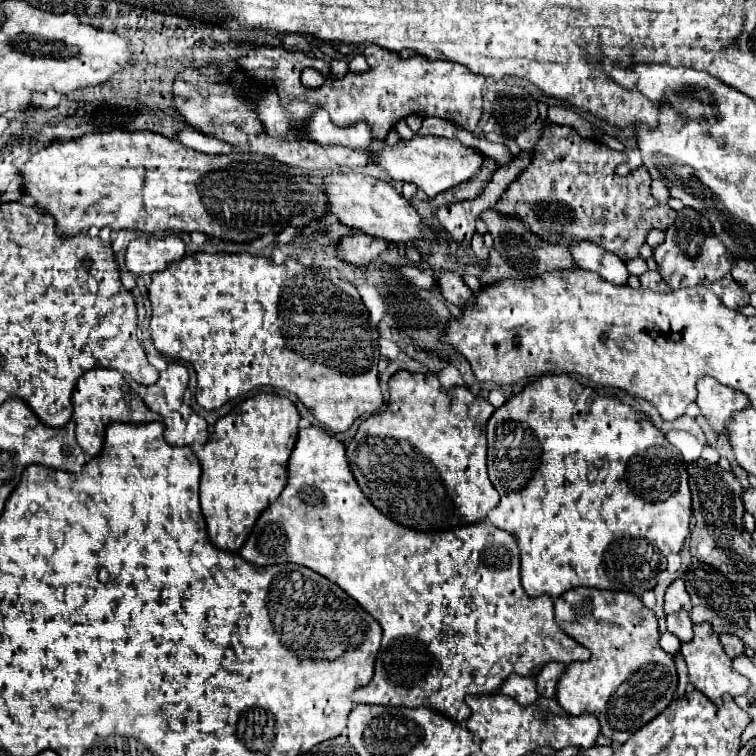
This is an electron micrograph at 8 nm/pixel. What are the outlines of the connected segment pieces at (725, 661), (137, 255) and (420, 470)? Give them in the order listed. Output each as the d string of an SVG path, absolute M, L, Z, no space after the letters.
M700 623L694 625L694 639L688 643L682 643L682 655L684 661L688 665L688 675L690 675L690 683L700 689L710 701L720 701L724 695L742 695L748 689L748 681L732 671L732 661L728 659L728 655L724 653L724 647L718 639L718 635L712 631L712 627L708 623Z
M178 235L166 237L138 237L130 241L126 249L126 267L134 275L152 275L164 271L172 261L178 261L186 255L186 245Z
M398 371L390 377L388 381L388 389L390 389L390 401L386 405L384 411L380 411L378 415L372 415L368 419L364 419L352 439L352 443L346 447L346 457L350 463L350 469L360 485L360 489L364 491L364 495L376 505L378 511L382 511L386 517L390 517L396 523L402 523L404 527L410 529L418 529L418 531L448 531L454 527L462 527L462 525L470 525L470 523L478 523L482 521L482 517L488 515L490 509L496 507L498 503L498 491L492 487L488 473L486 473L486 423L490 419L490 415L494 413L494 407L484 399L474 395L466 385L456 385L456 387L442 387L438 381L436 373L412 373L412 371Z

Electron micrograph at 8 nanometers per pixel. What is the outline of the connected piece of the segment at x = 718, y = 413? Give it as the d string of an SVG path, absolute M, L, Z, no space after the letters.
M704 377L698 383L698 407L702 415L710 421L714 433L726 433L724 421L730 419L734 411L734 401L736 401L736 391L732 387L726 387L718 383L712 377Z

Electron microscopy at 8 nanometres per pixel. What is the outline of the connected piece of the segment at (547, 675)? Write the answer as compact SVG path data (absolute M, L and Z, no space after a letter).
M546 663L542 671L536 675L536 689L540 697L554 697L556 693L556 681L564 673L564 663Z

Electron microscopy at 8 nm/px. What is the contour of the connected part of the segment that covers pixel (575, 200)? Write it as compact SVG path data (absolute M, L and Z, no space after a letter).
M550 123L542 129L530 165L506 187L494 211L520 219L524 227L546 243L568 247L590 241L616 253L622 261L636 259L646 235L652 229L668 231L676 221L676 211L652 197L652 179L644 167L622 177L616 173L620 163L624 161L618 151L596 139L582 139L568 125Z

